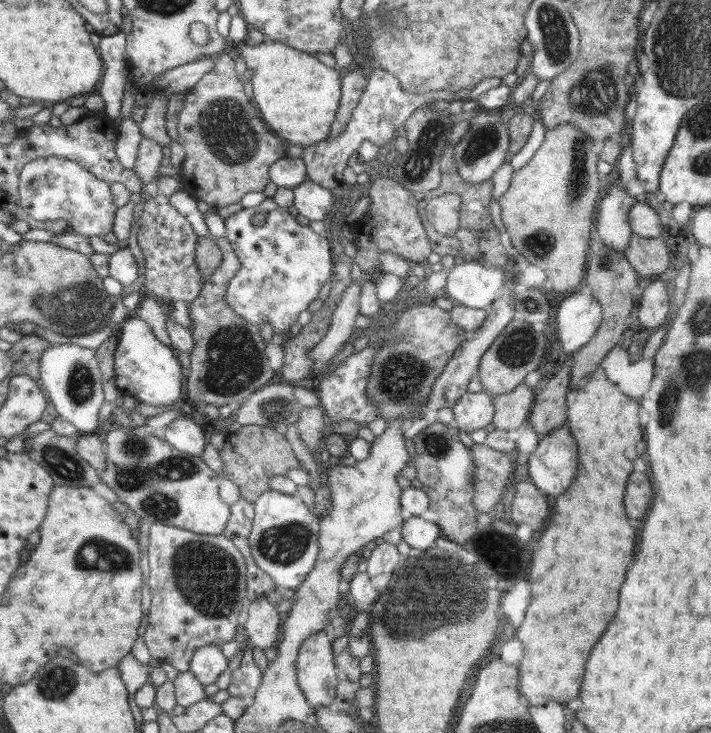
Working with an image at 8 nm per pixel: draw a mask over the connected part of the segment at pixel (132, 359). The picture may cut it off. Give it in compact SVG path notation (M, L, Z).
M130 315L120 326L117 347L113 354L114 380L117 388L122 394L152 406L180 406L184 370L175 353L174 349L153 335L145 320Z

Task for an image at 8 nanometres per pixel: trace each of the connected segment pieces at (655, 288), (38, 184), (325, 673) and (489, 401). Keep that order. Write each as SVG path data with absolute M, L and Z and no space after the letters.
M661 279L653 281L643 290L641 299L638 300L638 320L645 328L656 328L666 323L669 316L671 301L670 287L666 287Z
M47 157L28 161L19 174L19 202L34 220L64 220L74 233L87 239L113 231L117 207L110 185L72 160Z
M324 630L309 636L299 646L297 682L313 709L329 706L336 697L335 659L331 639Z
M469 392L463 394L452 407L454 423L459 430L466 433L473 430L485 429L493 422L495 406L493 399L486 393Z

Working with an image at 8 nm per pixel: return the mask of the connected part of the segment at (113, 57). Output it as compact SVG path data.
M122 31L112 36L103 36L98 46L104 70L96 92L100 93L105 102L105 114L115 123L120 121L119 115L128 77L126 37Z

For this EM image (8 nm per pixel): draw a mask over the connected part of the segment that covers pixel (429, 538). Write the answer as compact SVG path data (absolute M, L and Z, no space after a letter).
M405 515L401 529L402 540L411 548L422 551L432 548L441 534L437 523L426 521L421 516Z

